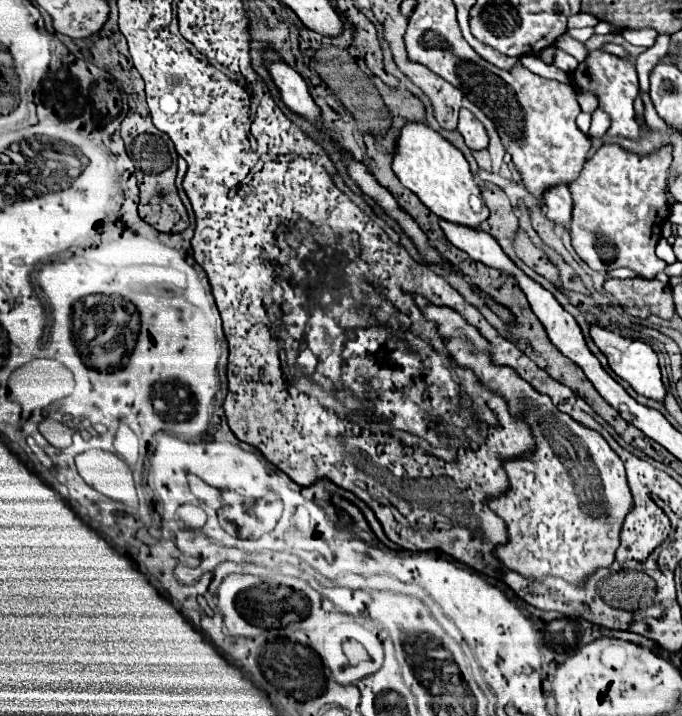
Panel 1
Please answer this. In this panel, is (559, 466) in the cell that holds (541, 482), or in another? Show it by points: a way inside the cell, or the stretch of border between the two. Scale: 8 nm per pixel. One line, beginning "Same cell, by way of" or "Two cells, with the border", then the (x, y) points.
Same cell, by way of (547, 481)

